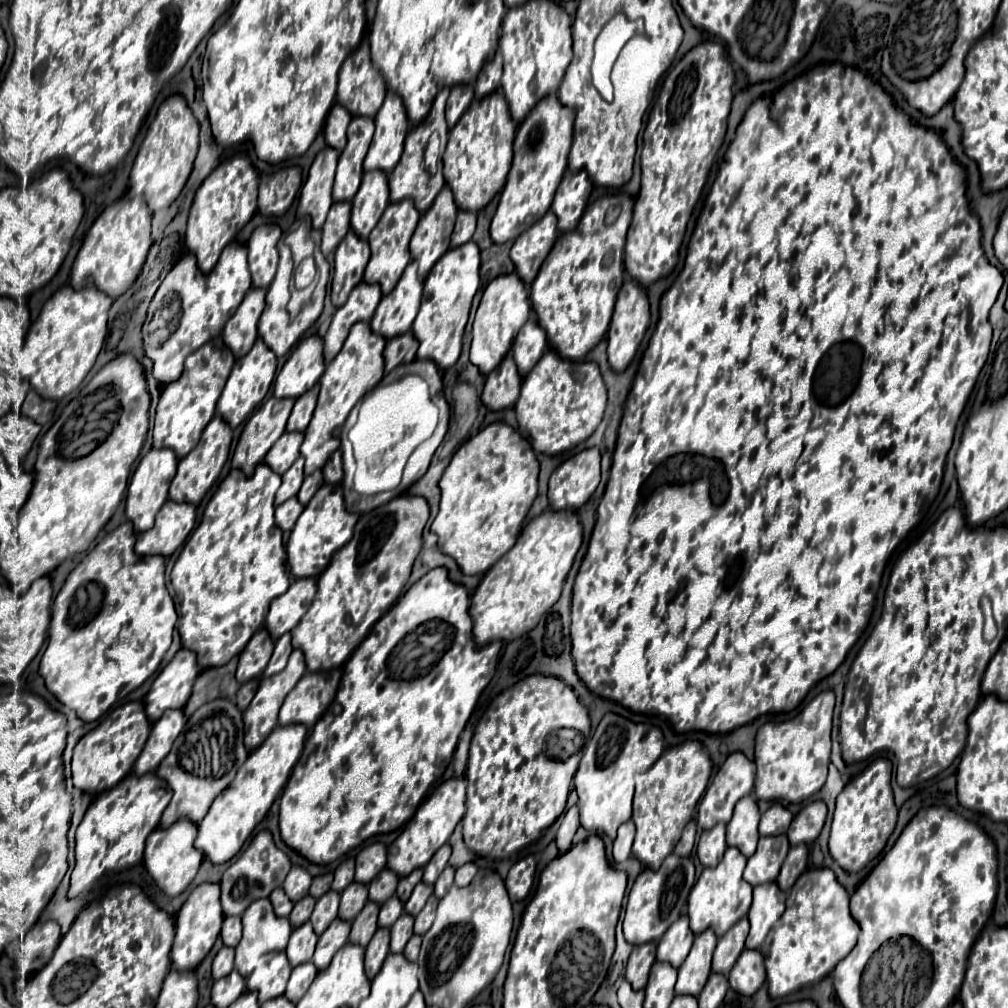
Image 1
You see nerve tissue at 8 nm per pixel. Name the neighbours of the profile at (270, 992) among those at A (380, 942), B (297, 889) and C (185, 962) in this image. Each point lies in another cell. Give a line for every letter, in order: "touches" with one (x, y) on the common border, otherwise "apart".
A: apart
B: apart
C: apart

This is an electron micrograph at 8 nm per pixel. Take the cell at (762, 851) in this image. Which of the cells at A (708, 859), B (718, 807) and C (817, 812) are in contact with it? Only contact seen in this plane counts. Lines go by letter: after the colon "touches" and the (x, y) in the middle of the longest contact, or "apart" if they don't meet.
A: apart
B: apart
C: touches (787, 839)

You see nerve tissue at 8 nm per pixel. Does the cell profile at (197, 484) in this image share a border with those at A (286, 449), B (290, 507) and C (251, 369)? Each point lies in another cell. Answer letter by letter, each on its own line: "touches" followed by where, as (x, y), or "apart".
A: apart
B: apart
C: touches (224, 421)

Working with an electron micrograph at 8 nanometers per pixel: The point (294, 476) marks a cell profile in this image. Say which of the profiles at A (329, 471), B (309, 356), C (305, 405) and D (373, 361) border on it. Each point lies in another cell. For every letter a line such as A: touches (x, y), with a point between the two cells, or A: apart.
A: apart
B: apart
C: apart
D: touches (303, 464)

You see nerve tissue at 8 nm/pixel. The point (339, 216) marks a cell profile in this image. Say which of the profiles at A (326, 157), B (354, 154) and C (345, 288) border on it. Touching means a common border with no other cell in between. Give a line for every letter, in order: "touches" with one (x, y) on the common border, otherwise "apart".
A: touches (326, 216)
B: touches (342, 201)
C: touches (341, 240)

